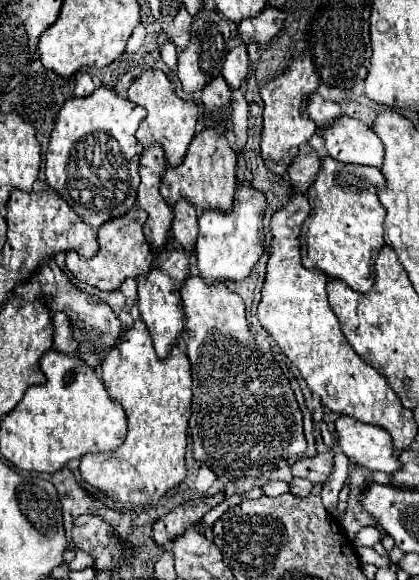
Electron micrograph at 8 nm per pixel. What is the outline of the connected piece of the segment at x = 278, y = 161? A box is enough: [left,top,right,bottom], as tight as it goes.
[261,52,321,176]

